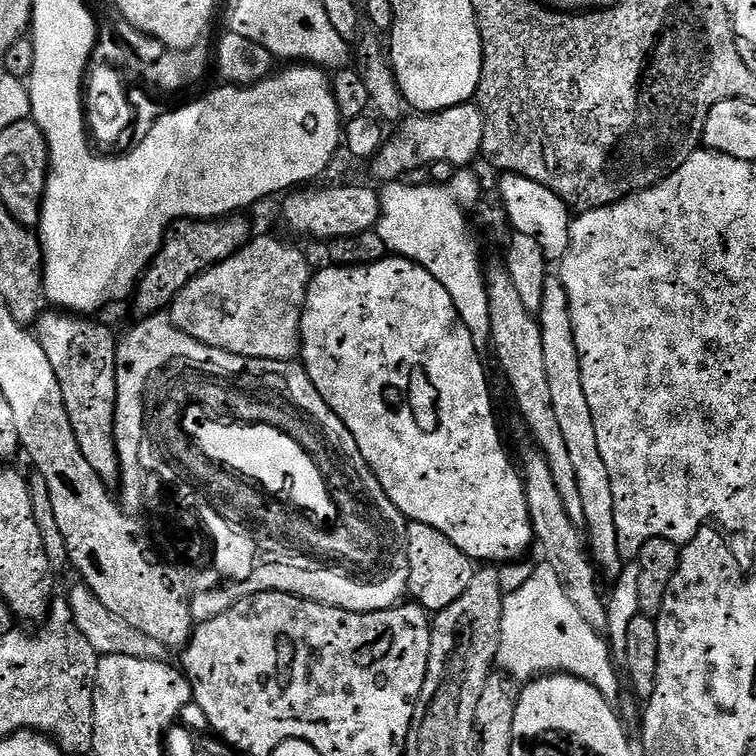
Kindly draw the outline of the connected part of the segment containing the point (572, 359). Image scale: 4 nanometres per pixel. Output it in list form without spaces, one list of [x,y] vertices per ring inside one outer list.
[[[549,278],[544,287],[542,306],[538,313],[542,330],[542,354],[546,361],[546,379],[550,385],[550,395],[554,401],[554,411],[562,429],[566,442],[566,450],[574,466],[574,474],[578,477],[578,491],[582,497],[582,510],[586,513],[583,527],[592,553],[594,563],[601,573],[615,582],[624,570],[626,558],[618,550],[618,525],[614,522],[614,489],[610,487],[610,474],[606,470],[606,462],[598,450],[598,434],[594,431],[594,418],[590,418],[590,406],[586,403],[586,390],[582,390],[582,366],[578,362],[578,346],[574,342],[574,330],[570,322],[570,306],[564,283],[559,278]]]

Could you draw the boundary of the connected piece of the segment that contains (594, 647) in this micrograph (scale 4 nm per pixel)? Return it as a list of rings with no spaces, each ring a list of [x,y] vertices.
[[[541,561],[530,576],[514,591],[509,591],[503,602],[502,630],[499,631],[499,648],[495,665],[521,682],[539,675],[563,674],[582,678],[595,686],[604,697],[614,700],[620,692],[619,671],[614,663],[609,641],[586,622],[578,606],[567,597],[554,566]]]

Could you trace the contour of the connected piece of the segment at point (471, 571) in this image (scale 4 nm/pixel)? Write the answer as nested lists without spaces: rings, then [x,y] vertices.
[[[409,523],[406,534],[406,550],[410,558],[410,578],[408,592],[411,599],[421,604],[429,614],[446,610],[466,594],[466,586],[470,586],[470,578],[474,578],[477,569],[474,562],[442,530],[434,530],[434,526]]]

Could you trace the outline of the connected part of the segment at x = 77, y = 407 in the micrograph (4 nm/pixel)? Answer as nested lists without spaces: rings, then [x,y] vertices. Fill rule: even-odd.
[[[60,310],[45,311],[34,325],[34,335],[39,340],[42,350],[46,350],[50,366],[54,366],[54,378],[58,378],[58,386],[62,386],[62,402],[66,406],[74,438],[78,438],[78,450],[82,450],[86,462],[90,462],[94,474],[98,474],[98,478],[102,478],[104,484],[119,485],[122,473],[114,434],[118,398],[118,336],[115,336],[106,325],[99,324],[96,318],[65,314]]]

